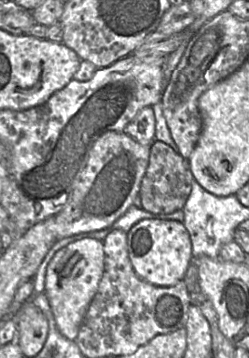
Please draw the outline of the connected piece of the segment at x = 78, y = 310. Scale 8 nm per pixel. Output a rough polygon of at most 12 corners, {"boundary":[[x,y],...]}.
{"boundary":[[83,238],[49,262],[57,329],[76,339],[103,272],[103,242]]}

